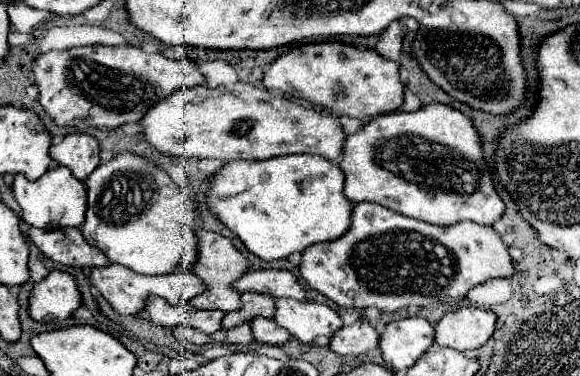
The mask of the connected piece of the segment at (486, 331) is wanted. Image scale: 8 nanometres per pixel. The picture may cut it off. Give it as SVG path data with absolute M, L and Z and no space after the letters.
M461 307L453 313L447 313L435 325L435 343L441 347L451 347L455 351L479 349L495 333L497 315L479 307Z

